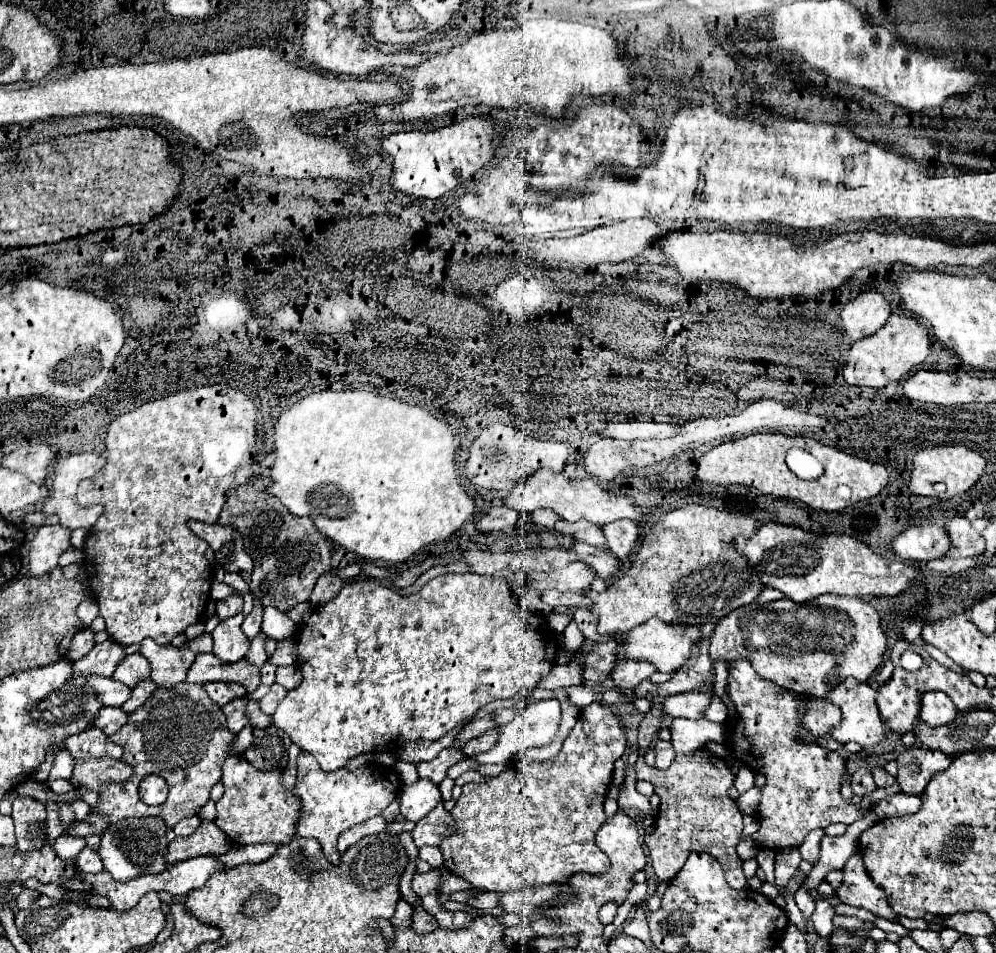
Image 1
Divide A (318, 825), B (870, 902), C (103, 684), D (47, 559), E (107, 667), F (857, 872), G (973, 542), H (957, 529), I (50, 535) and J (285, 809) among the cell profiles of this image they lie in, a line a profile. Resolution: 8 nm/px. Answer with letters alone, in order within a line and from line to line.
A
B F
C
D I
E
G H
J

